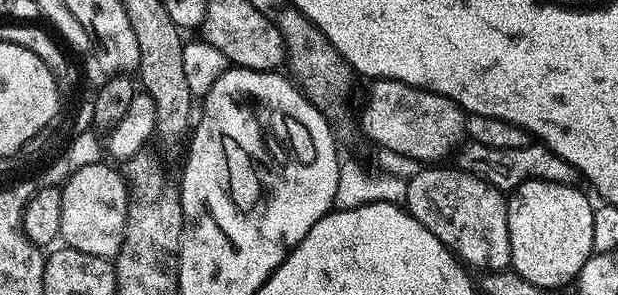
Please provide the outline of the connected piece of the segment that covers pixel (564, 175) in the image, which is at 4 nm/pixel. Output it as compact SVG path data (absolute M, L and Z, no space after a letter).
M467 140L455 151L453 165L455 169L469 172L504 192L513 191L529 180L545 180L569 186L577 178L577 171L569 163L542 144L528 144L521 148L485 148L485 144Z

